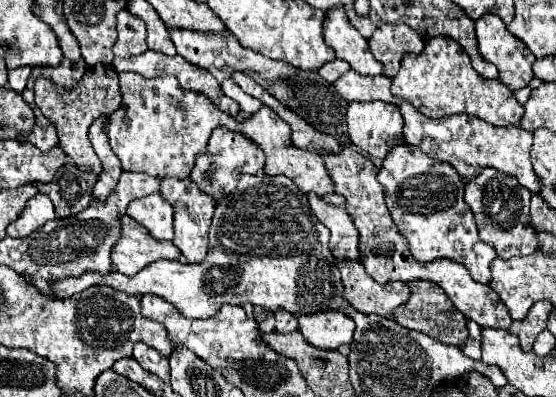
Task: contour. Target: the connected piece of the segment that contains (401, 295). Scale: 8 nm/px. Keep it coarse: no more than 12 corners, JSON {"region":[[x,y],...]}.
{"region":[[337,261],[345,301],[387,317],[409,297],[405,283],[379,285],[359,261]]}

